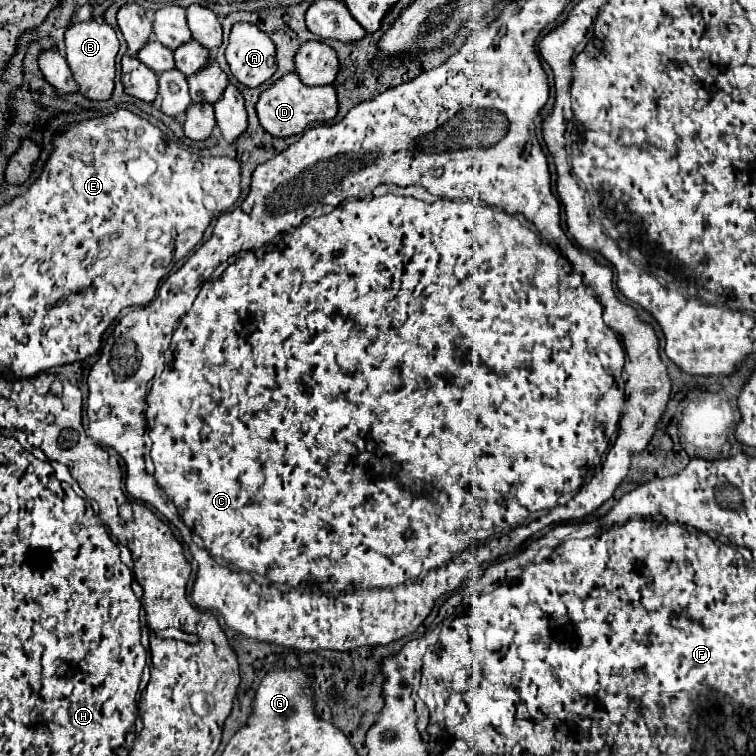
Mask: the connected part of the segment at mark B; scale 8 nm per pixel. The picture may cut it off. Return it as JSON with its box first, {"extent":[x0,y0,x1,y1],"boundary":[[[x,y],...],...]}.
{"extent":[65,21,119,99],"boundary":[[[79,21],[65,29],[65,55],[69,61],[69,67],[75,75],[75,81],[79,85],[79,91],[89,99],[109,99],[113,91],[113,79],[115,79],[115,57],[119,51],[119,39],[115,35],[115,29],[103,21]]]}

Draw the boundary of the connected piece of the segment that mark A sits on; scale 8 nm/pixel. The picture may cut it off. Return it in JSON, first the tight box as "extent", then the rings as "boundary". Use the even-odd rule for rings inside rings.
{"extent":[225,23,275,87],"boundary":[[[235,23],[231,27],[225,59],[231,73],[247,87],[259,87],[275,73],[275,45],[253,23]]]}

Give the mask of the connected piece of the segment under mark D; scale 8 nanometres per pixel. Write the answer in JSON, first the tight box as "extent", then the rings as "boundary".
{"extent":[255,73,337,137],"boundary":[[[287,73],[281,79],[277,79],[267,91],[259,95],[259,101],[255,105],[259,121],[263,129],[275,137],[289,137],[303,133],[313,123],[331,121],[337,115],[337,91],[333,85],[319,85],[309,87],[301,83],[297,73]]]}

